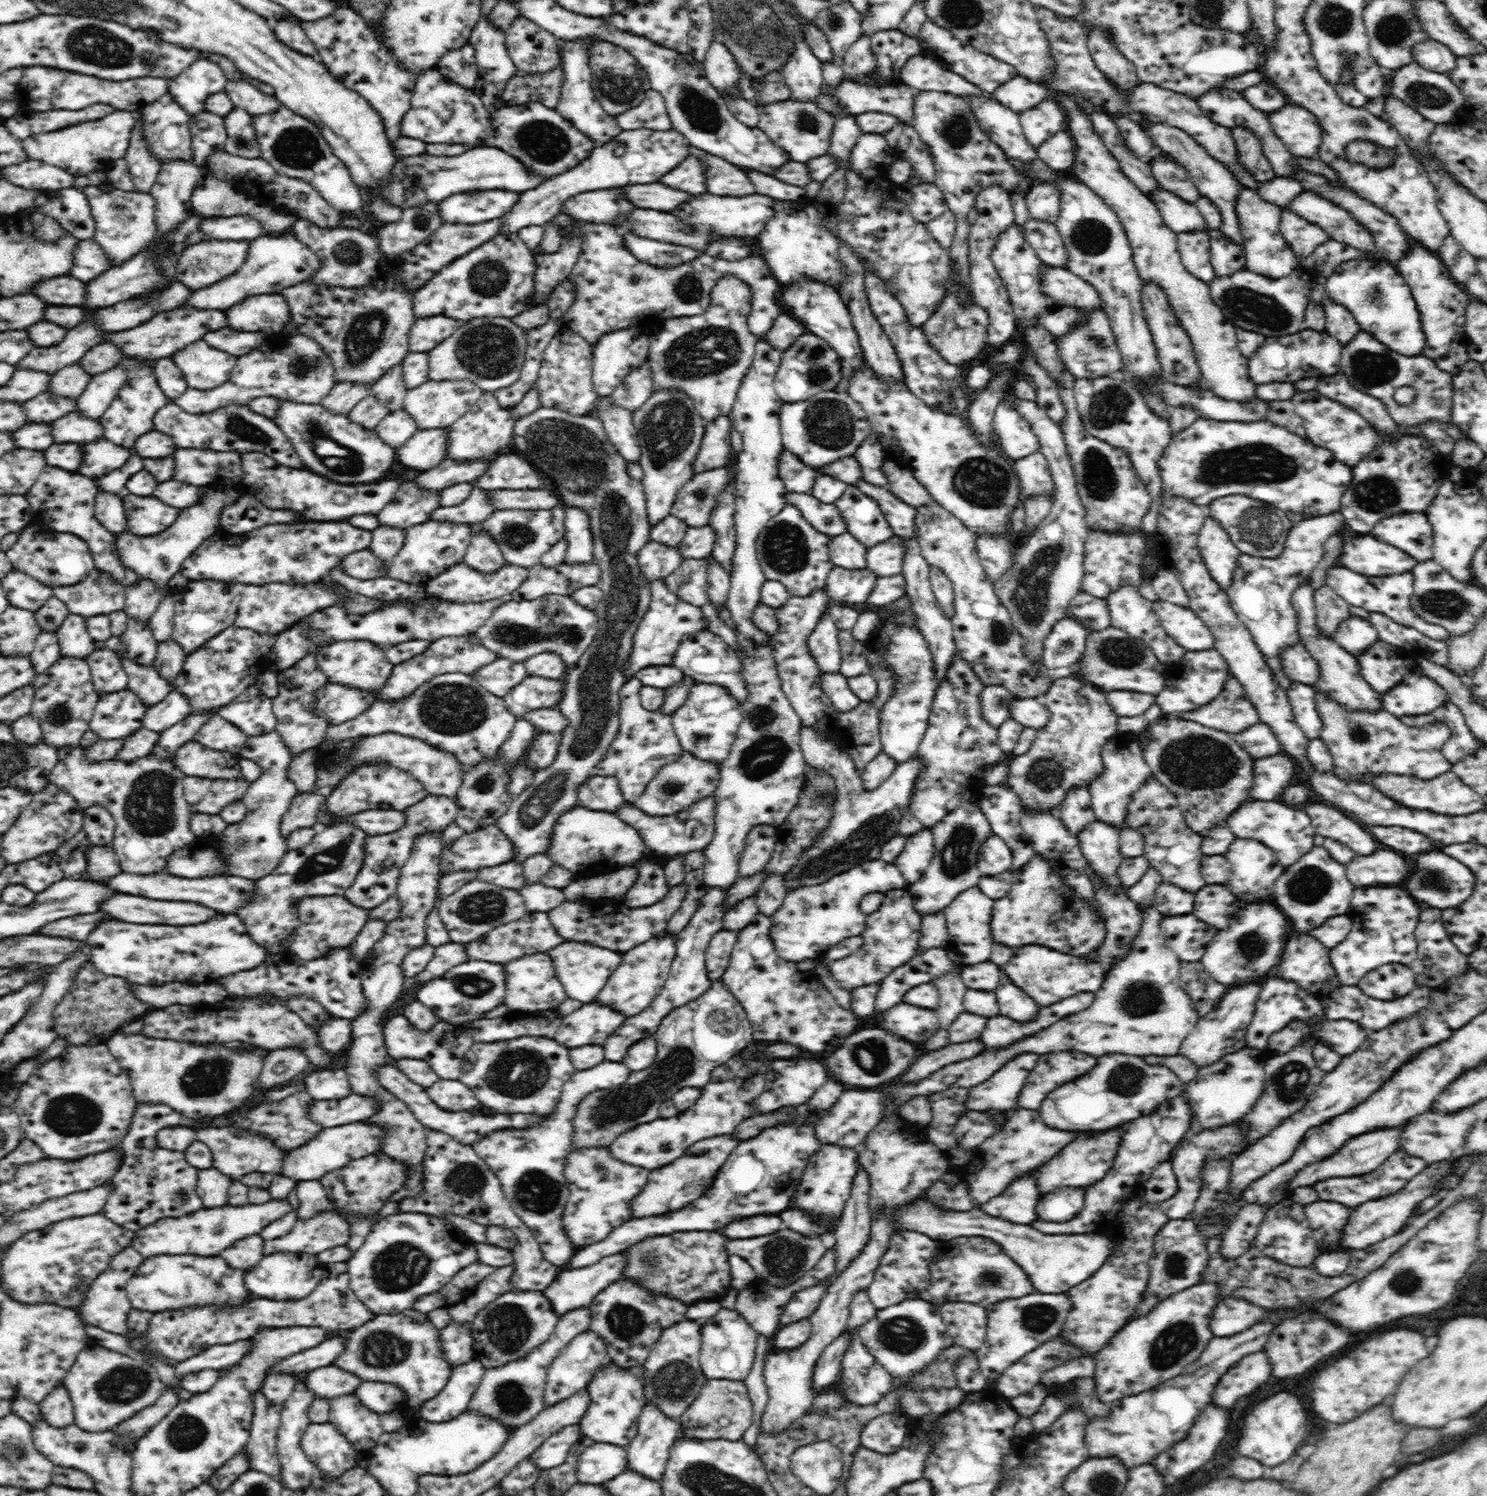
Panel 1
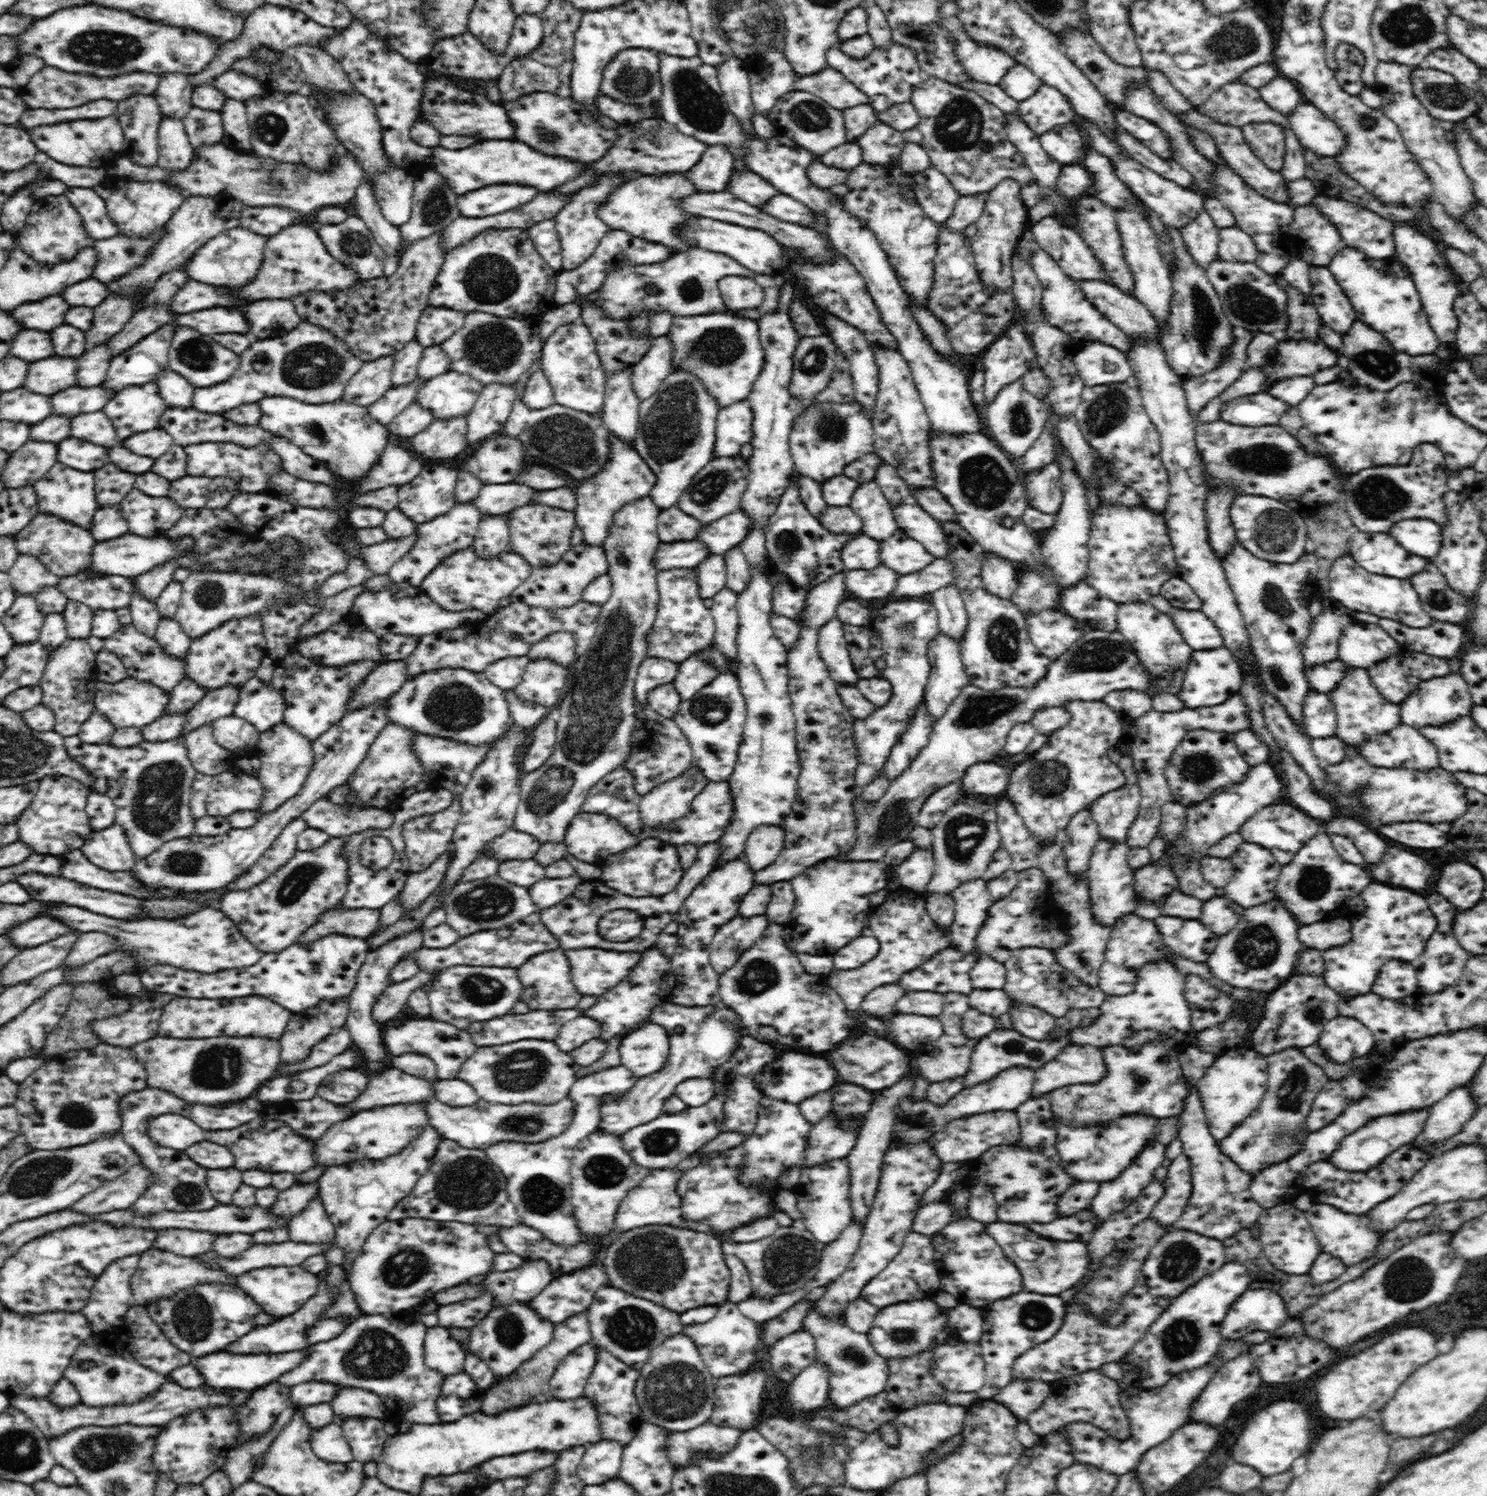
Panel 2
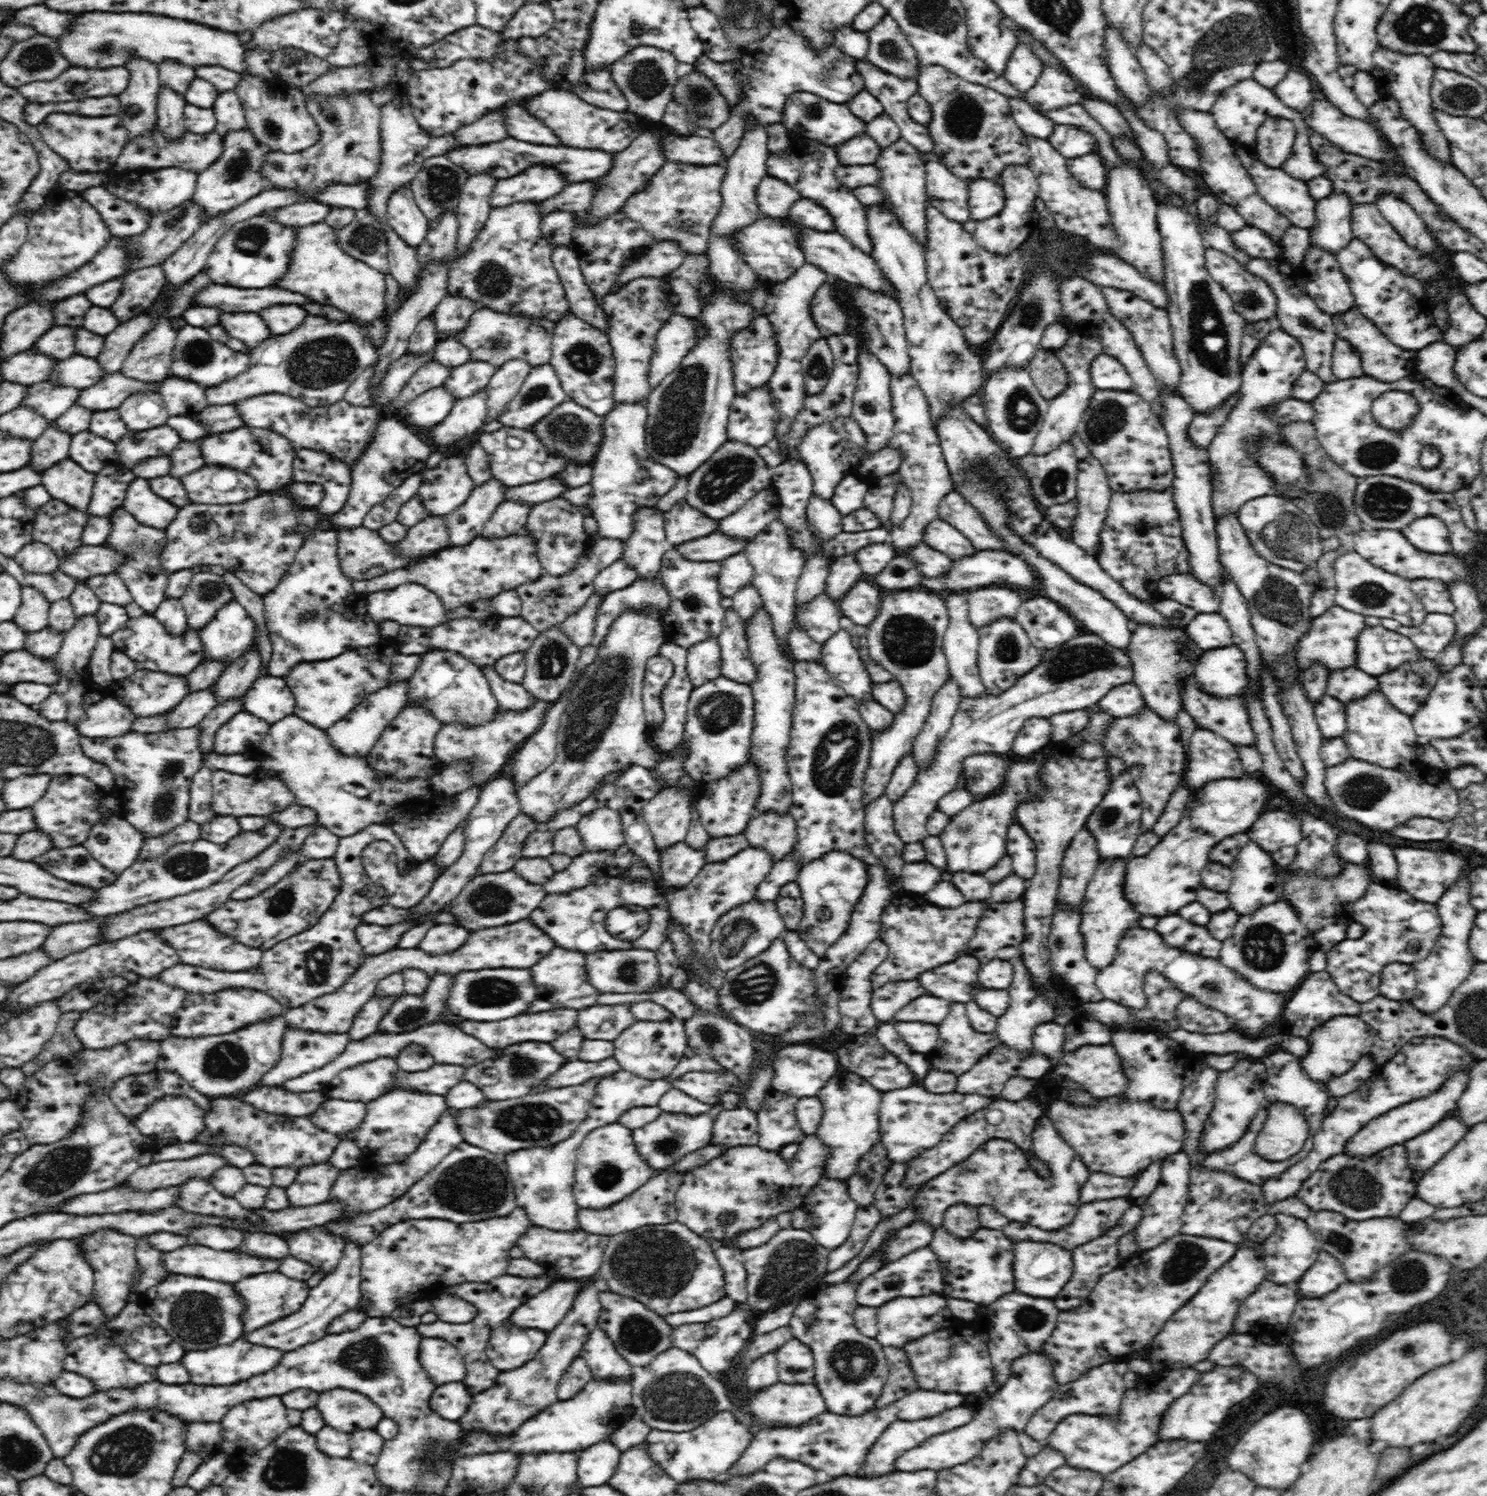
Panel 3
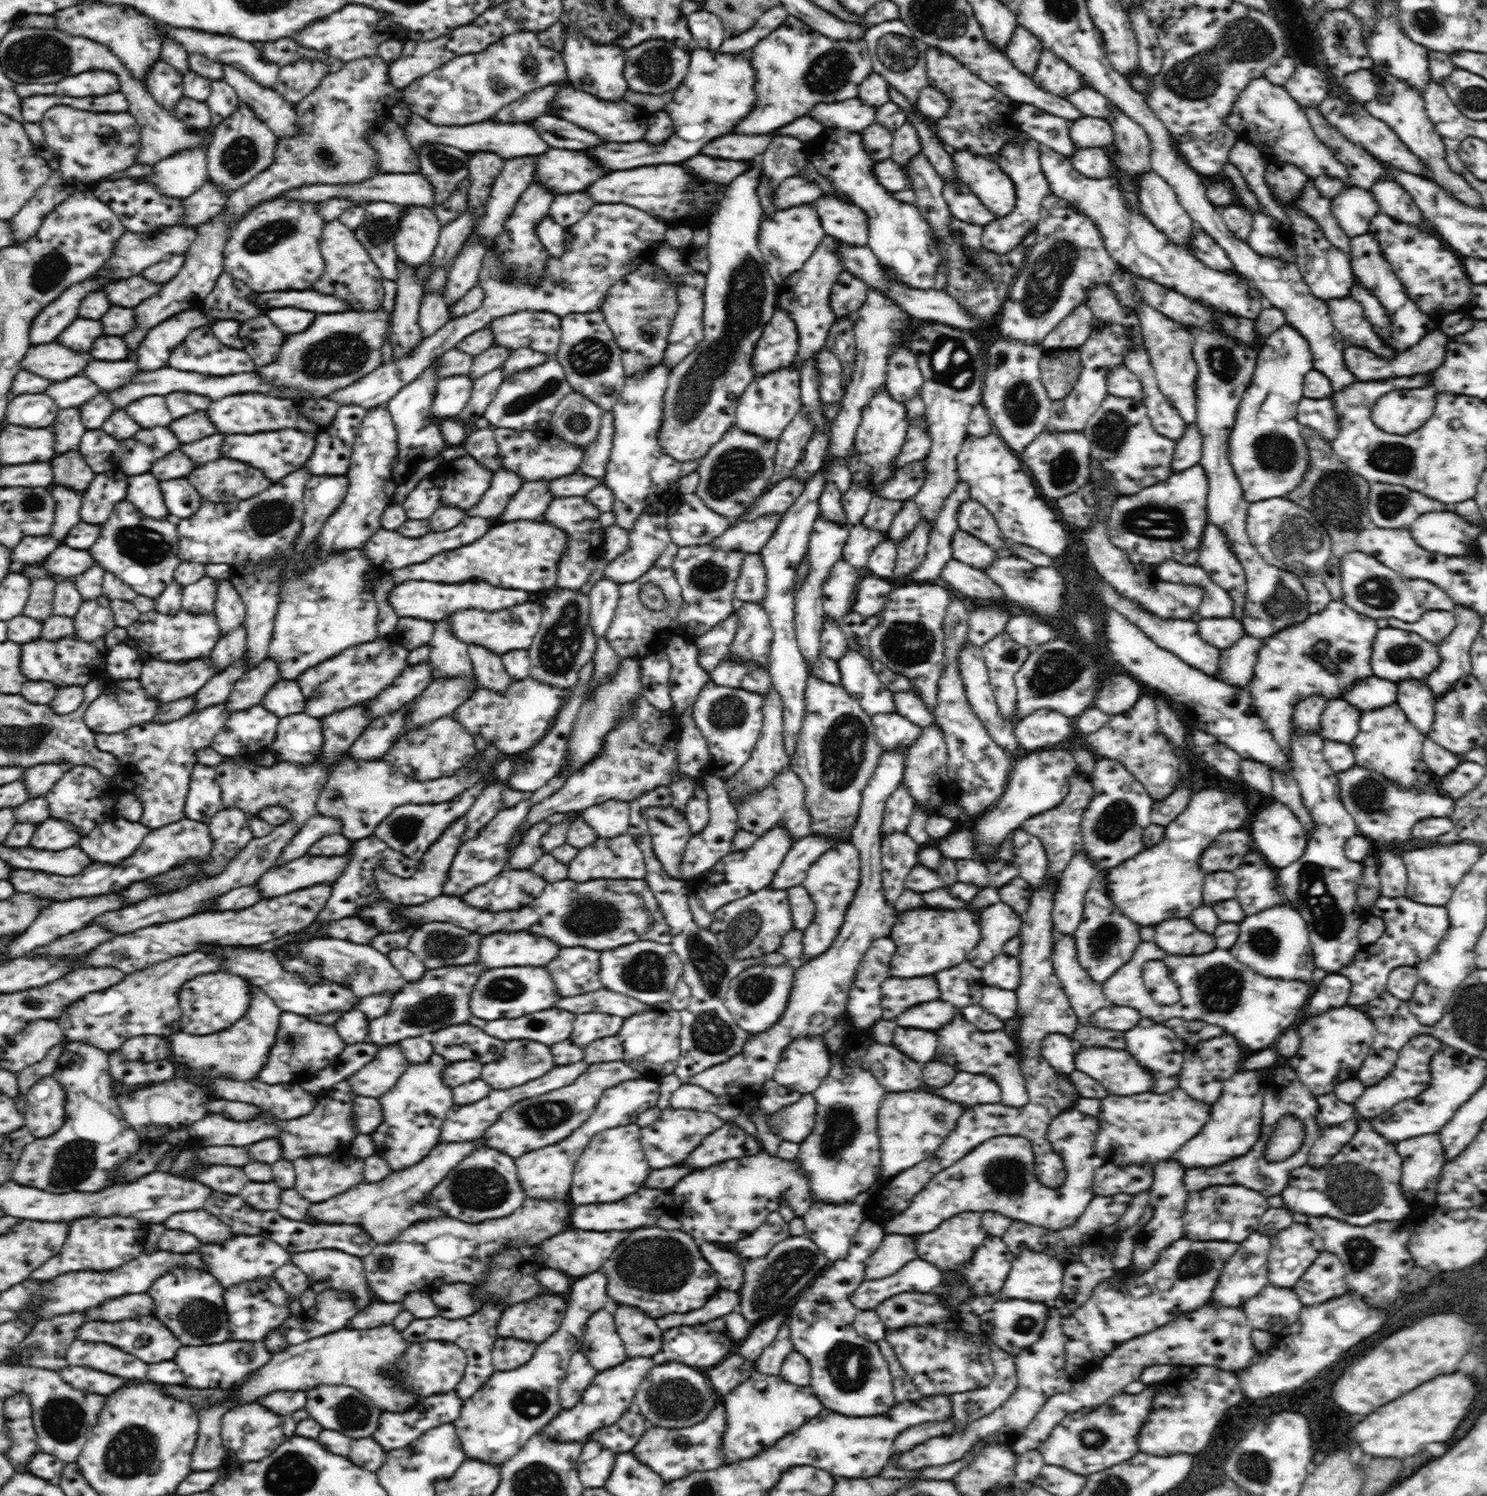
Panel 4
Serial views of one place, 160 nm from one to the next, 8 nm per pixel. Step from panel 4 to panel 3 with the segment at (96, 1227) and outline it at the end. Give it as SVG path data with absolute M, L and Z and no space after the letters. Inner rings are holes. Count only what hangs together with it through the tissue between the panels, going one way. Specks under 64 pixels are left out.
M101 1231L92 1235L85 1235L79 1240L79 1249L93 1270L93 1302L100 1308L108 1320L116 1318L120 1311L127 1305L128 1296L135 1292L133 1283L137 1266L136 1248L138 1238L130 1234L120 1234L116 1231Z

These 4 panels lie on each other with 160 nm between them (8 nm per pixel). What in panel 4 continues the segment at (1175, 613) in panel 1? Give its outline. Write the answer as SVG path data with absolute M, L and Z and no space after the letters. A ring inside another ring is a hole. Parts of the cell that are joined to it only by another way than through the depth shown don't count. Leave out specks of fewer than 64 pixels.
M1202 618L1197 622L1199 635L1204 642L1218 649L1225 649L1238 642L1245 630L1242 622L1232 618Z

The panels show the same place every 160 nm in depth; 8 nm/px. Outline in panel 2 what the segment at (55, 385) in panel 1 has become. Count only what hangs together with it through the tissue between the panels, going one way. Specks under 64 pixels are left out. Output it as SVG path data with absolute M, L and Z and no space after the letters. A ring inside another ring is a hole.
M107 342L94 346L77 358L76 387L96 387L105 381L110 361L114 358Z

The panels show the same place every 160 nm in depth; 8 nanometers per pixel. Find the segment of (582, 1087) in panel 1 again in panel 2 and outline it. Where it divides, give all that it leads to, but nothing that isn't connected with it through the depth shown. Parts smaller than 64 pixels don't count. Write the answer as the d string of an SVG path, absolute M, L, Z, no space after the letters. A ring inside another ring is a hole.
M622 1064L578 1078L569 1090L569 1099L574 1103L572 1124L563 1133L547 1141L535 1143L502 1141L484 1150L486 1156L506 1177L509 1199L516 1207L522 1223L542 1233L550 1242L572 1247L584 1241L576 1227L571 1203L572 1177L569 1172L573 1150L583 1138L599 1130L597 1126L601 1119L600 1107L604 1098L623 1095L636 1084L636 1080L634 1073Z

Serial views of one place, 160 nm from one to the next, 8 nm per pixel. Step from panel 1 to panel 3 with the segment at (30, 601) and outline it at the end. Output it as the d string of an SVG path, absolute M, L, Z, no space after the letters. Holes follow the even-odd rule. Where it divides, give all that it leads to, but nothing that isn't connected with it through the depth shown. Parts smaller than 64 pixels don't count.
M38 542L22 546L13 559L34 574L48 574L60 568L60 559L56 553L48 545Z

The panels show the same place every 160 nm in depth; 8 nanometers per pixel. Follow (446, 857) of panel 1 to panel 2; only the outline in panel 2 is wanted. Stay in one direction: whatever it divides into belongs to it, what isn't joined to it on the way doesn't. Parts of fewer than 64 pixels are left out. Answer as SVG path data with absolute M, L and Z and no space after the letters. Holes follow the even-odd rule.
M514 829L493 838L482 854L495 856L501 862L508 860L528 860L534 858L540 848L538 842L531 834Z

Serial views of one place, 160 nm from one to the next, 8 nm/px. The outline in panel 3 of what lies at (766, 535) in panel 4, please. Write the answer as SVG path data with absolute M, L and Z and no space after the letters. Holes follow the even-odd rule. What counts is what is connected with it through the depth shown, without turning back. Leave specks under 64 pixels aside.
M716 531L702 538L674 545L673 549L677 550L680 556L692 562L716 562L744 552L747 544L748 541L732 539Z

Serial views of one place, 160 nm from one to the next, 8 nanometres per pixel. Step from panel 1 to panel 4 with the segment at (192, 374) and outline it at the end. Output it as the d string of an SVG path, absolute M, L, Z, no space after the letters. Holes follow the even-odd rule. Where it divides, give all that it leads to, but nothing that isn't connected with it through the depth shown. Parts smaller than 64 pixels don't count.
M210 325L192 330L188 337L172 351L168 366L186 372L198 372L204 376L230 376L244 372L255 372L258 367L243 348L232 350L229 346L218 341L216 335L212 333Z

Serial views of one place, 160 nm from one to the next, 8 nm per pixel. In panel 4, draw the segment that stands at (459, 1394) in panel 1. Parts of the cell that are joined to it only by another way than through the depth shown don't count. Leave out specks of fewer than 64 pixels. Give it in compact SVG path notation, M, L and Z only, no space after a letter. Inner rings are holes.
M451 1390L424 1397L419 1404L417 1403L414 1408L410 1408L406 1412L394 1414L394 1412L384 1410L380 1415L379 1424L373 1437L386 1452L392 1449L404 1448L421 1434L430 1431L430 1428L436 1429L442 1425L453 1423L459 1417L463 1401L458 1398L458 1393L455 1390Z

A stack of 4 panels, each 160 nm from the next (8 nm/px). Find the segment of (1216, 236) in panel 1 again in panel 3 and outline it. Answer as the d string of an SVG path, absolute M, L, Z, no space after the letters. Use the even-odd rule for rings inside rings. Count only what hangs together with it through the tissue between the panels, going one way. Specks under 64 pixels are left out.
M1246 225L1230 233L1236 249L1246 255L1262 259L1280 260L1282 258L1280 243L1274 242L1263 230L1255 226Z

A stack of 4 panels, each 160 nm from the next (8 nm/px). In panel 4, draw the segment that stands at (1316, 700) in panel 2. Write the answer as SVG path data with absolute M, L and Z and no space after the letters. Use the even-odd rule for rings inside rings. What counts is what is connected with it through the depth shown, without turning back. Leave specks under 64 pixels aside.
M1328 699L1321 714L1321 735L1328 741L1352 744L1359 734L1361 710L1347 700Z

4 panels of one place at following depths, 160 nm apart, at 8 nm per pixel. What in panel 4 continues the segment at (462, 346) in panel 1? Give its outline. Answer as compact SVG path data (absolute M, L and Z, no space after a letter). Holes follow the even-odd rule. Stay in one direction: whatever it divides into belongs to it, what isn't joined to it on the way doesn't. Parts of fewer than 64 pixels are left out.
M523 310L496 318L490 326L493 345L510 350L531 348L554 356L561 343L561 318L552 312Z

